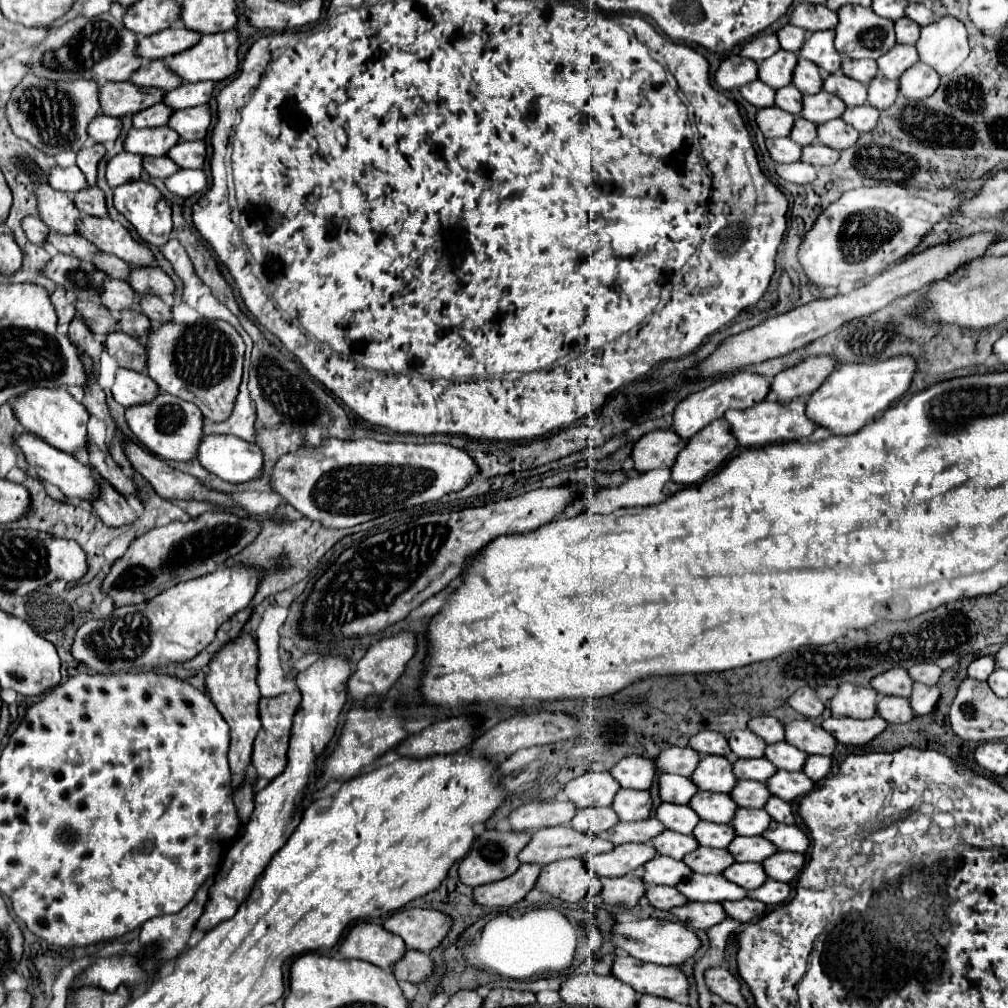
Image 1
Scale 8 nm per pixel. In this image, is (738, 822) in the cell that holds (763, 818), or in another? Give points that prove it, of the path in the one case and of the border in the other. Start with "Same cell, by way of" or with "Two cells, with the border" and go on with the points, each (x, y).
Same cell, by way of (755, 827)

